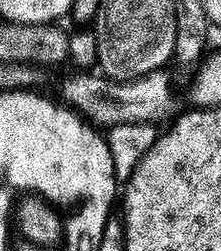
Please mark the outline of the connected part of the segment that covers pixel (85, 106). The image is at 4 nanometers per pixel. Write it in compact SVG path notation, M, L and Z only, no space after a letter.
M156 70L154 74L138 78L136 82L114 82L93 72L73 72L62 84L59 98L70 110L76 110L97 128L135 122L161 124L177 106L177 98L173 95L173 86L167 75L165 70Z

